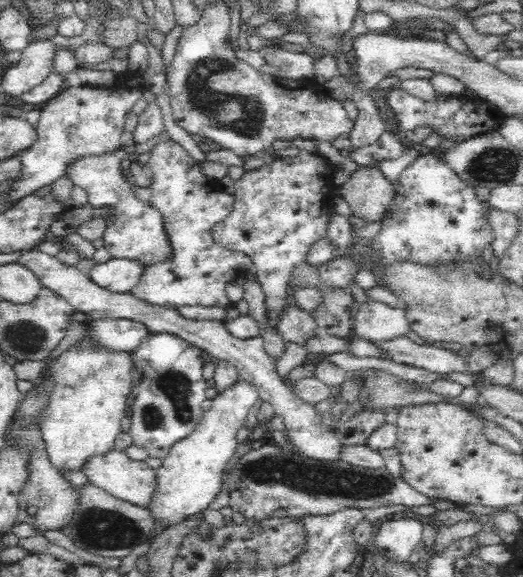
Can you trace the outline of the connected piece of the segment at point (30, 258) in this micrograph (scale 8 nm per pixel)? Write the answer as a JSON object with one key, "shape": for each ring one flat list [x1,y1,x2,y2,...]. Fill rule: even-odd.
{"shape":[[39,250,22,253,18,257,18,264,28,268,32,274,36,275,42,287,55,291,72,305,75,311,88,314,94,320,110,318,142,322,150,333,166,332,181,337,190,345,207,351,215,362,222,359,233,362,239,375,256,386,258,399,271,403,274,413,283,418,284,434,289,441,288,443,299,453,321,463,334,463,336,460,342,460,343,446,335,437,332,428,321,420,321,414,314,409,313,405,304,403,290,390,288,385,284,384,283,378,278,375,276,370,276,362,266,353,263,339,259,335,250,339,238,339,230,335,225,326,225,320,186,319,178,314,177,308,148,303,148,301,134,297,131,292,110,292,94,284,84,272,75,266,67,266,56,257,51,257]]}

